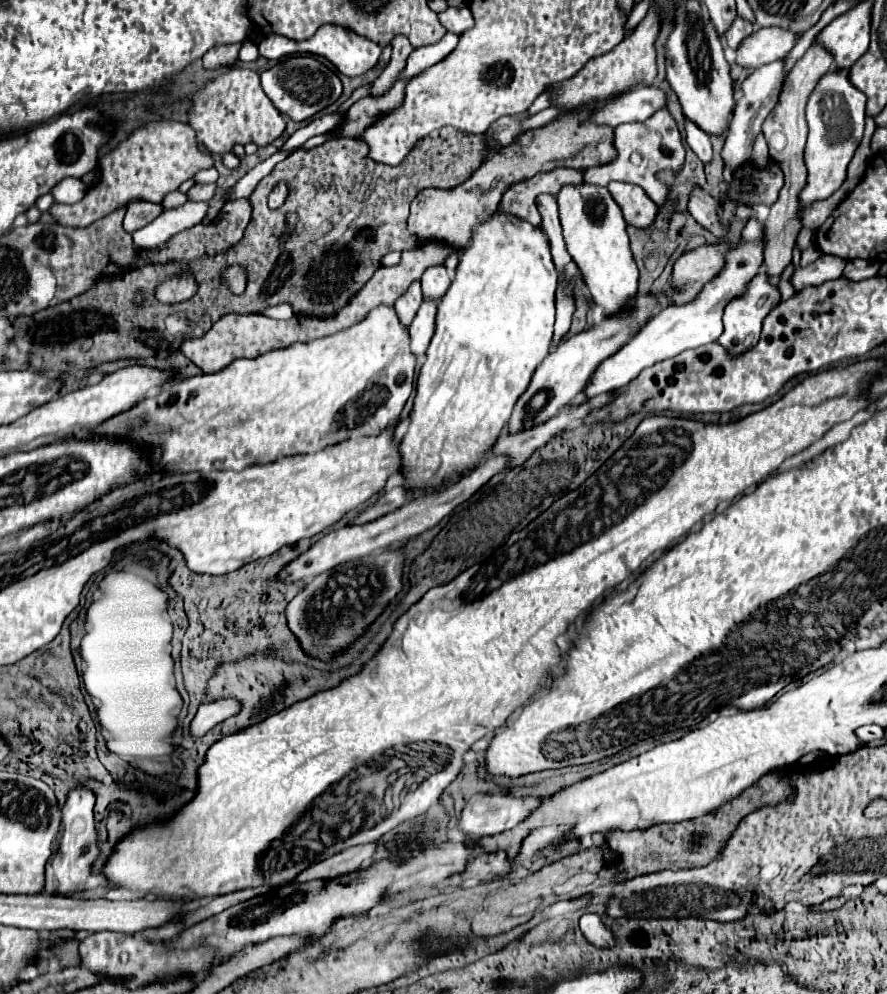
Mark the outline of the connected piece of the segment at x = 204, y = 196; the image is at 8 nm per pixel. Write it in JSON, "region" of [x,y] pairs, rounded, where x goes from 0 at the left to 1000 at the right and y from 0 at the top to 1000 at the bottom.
{"region":[[[237,184],[237,186],[219,186],[214,192],[212,192],[212,198],[214,202],[237,202],[244,194],[244,184]]]}

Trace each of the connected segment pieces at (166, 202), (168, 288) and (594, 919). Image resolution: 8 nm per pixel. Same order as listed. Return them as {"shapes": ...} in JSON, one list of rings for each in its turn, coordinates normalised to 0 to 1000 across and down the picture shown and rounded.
{"shapes":[[[[201,191],[189,194],[183,202],[185,210],[194,210],[202,208],[211,203],[211,197],[209,194],[204,194]]],[[[210,277],[210,279],[196,279],[196,281],[187,281],[178,291],[176,291],[176,299],[183,305],[203,305],[214,301],[219,295],[223,293],[221,283]]],[[[661,919],[654,925],[654,935],[656,935],[661,947],[665,951],[670,951],[672,955],[690,955],[694,949],[692,937],[681,931],[681,927],[674,919]]]]}

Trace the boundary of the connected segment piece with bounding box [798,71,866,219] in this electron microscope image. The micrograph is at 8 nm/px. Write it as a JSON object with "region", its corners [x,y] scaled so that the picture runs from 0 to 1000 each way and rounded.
{"region":[[[933,71],[931,77],[927,77],[927,81],[920,86],[918,96],[913,96],[909,106],[909,122],[913,132],[906,152],[911,182],[900,196],[900,220],[904,220],[906,210],[920,202],[933,200],[954,182],[956,164],[974,134],[974,106],[976,98],[954,81],[952,71]]]}

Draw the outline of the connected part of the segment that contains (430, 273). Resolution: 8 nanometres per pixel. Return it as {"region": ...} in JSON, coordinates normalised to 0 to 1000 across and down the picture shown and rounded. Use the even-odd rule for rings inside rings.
{"region":[[[492,267],[492,269],[483,269],[474,281],[476,285],[476,295],[478,301],[487,301],[487,303],[496,303],[501,299],[501,295],[507,289],[507,275],[503,273],[503,269]]]}

